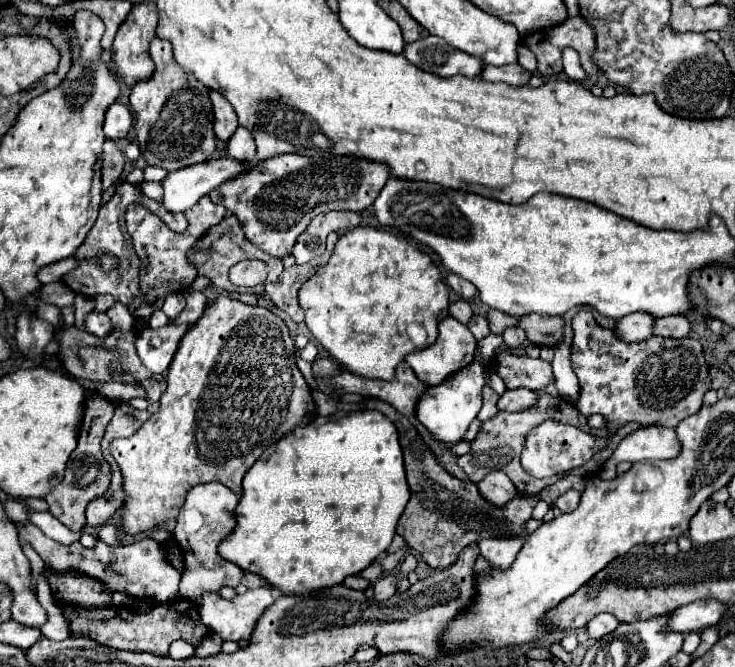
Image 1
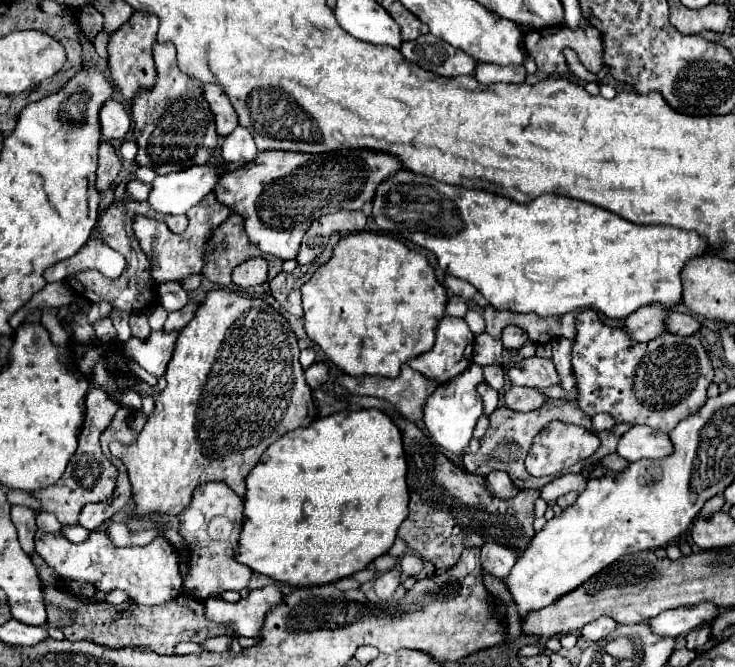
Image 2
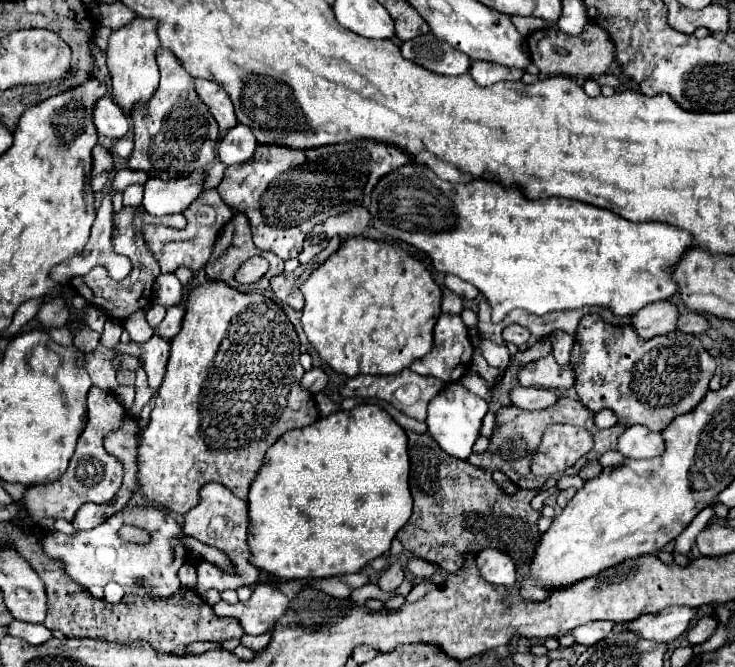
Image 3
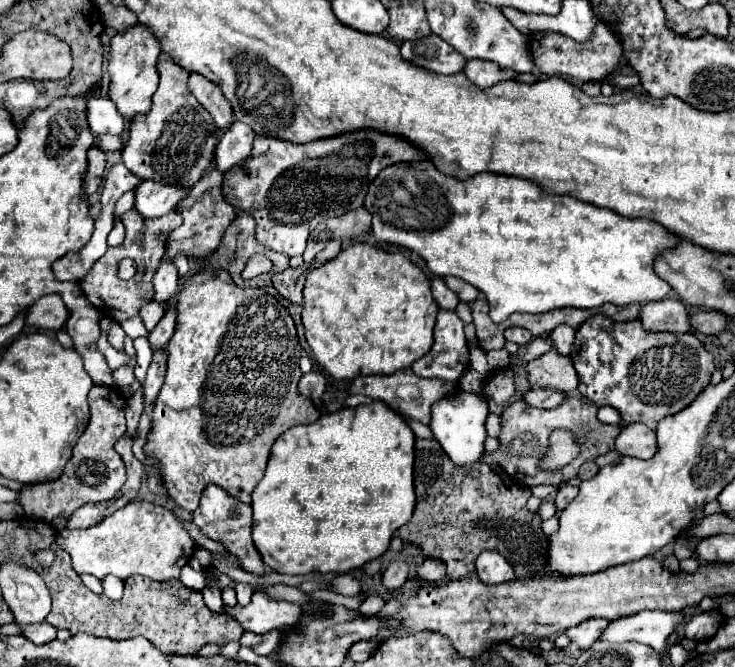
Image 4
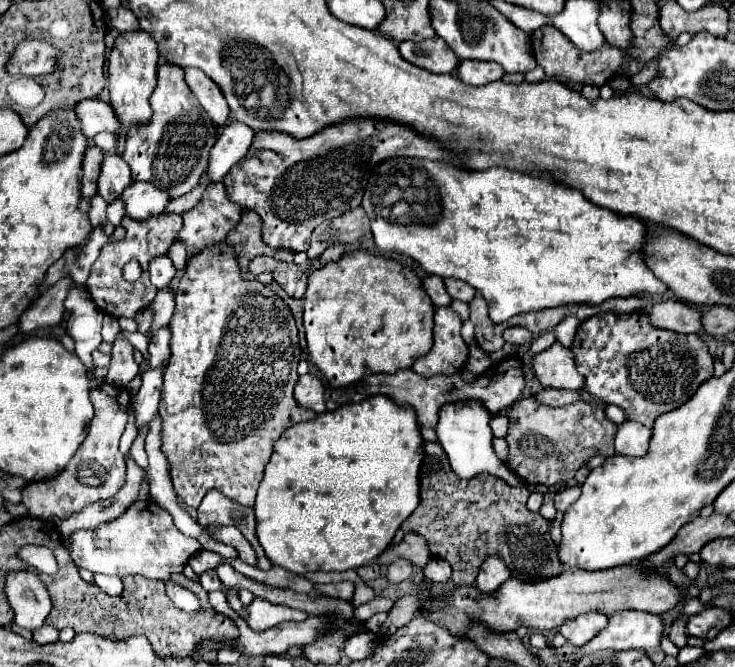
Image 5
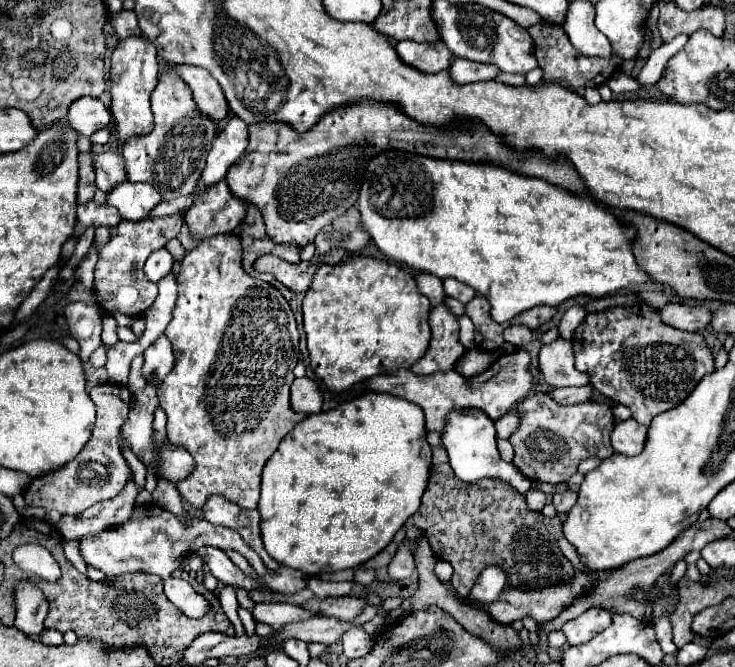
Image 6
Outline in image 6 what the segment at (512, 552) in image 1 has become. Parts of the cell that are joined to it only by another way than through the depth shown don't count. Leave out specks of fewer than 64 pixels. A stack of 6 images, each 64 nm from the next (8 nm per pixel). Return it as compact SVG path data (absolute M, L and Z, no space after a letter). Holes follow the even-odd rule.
M484 568L484 572L476 578L474 588L470 590L468 600L476 606L488 606L492 602L498 600L500 592L504 590L504 586L508 584L504 572L500 572L500 568Z

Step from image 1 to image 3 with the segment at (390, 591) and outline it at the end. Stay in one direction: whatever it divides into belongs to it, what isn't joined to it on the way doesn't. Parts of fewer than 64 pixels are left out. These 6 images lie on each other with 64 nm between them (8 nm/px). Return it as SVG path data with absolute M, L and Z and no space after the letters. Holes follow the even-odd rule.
M390 564L386 570L380 572L378 586L382 590L394 590L404 582L404 566L402 564Z

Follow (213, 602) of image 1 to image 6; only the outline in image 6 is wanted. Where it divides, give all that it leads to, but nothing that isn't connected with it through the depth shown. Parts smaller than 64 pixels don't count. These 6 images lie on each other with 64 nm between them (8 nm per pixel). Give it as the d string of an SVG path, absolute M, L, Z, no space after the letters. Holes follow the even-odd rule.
M256 604L254 606L254 618L264 622L264 624L270 624L274 630L280 630L284 624L290 624L290 622L302 622L302 620L308 620L312 616L310 610L306 608L298 608L294 604Z

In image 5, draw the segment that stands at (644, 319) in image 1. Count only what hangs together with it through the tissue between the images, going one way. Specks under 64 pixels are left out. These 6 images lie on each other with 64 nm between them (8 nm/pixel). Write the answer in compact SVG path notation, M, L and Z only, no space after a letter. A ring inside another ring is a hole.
M678 300L658 302L648 310L652 326L682 332L682 334L696 334L702 330L702 314L692 308L690 304Z

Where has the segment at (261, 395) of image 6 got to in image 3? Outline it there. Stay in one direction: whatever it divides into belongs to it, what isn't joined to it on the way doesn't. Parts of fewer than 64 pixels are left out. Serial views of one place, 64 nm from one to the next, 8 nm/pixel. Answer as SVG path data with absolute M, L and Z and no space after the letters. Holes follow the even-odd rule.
M208 280L202 282L194 288L190 288L186 292L184 298L184 320L182 320L182 330L170 340L170 360L168 360L168 370L164 376L164 382L160 386L160 390L154 396L154 410L150 416L150 424L148 428L142 432L140 436L140 444L138 444L138 484L142 486L142 492L146 496L146 500L156 500L156 504L160 504L160 500L164 500L164 504L168 510L186 514L190 512L196 504L198 504L198 490L208 484L208 482L218 482L224 484L226 488L230 488L238 498L246 500L248 498L248 490L250 490L250 482L258 476L258 470L264 464L264 456L268 452L268 448L288 430L292 428L304 428L310 426L316 418L318 418L318 408L312 400L312 396L308 392L302 390L300 386L300 378L304 374L298 358L300 358L300 342L298 336L294 332L292 322L288 320L286 312L268 296L264 294L244 294L238 292L234 288L230 288L224 280Z

